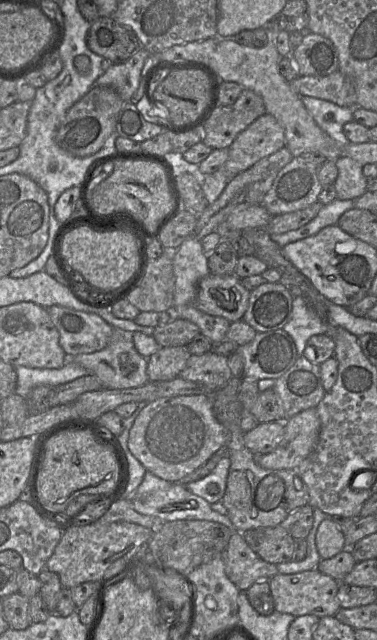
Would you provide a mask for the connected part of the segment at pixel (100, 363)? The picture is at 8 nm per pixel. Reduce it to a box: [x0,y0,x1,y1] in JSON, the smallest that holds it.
[68,328,149,389]

